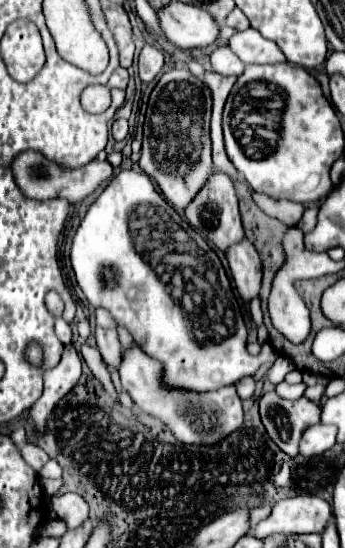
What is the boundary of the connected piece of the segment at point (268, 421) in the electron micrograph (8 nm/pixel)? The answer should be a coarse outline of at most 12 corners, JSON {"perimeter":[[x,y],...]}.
{"perimeter":[[276,392],[260,398],[268,436],[288,456],[300,454],[304,430],[320,408],[304,396],[290,402]]}

